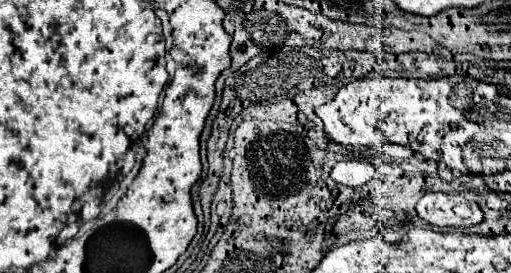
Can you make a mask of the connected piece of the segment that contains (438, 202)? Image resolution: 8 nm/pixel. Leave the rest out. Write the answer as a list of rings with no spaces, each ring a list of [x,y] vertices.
[[[427,192],[417,202],[417,214],[439,228],[471,228],[483,222],[483,210],[477,202],[465,200],[461,194],[443,194],[443,192]]]

